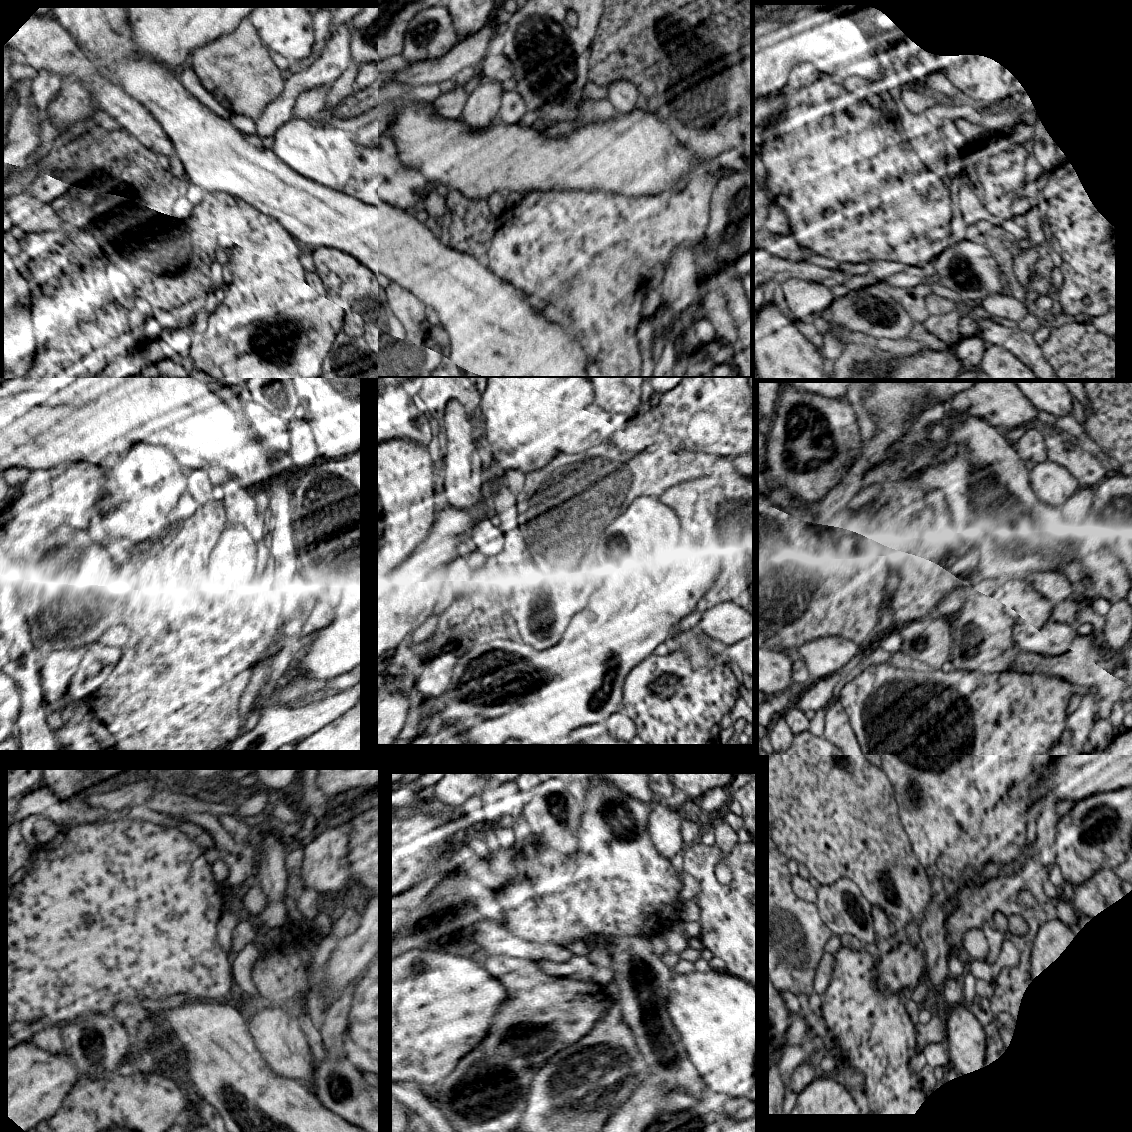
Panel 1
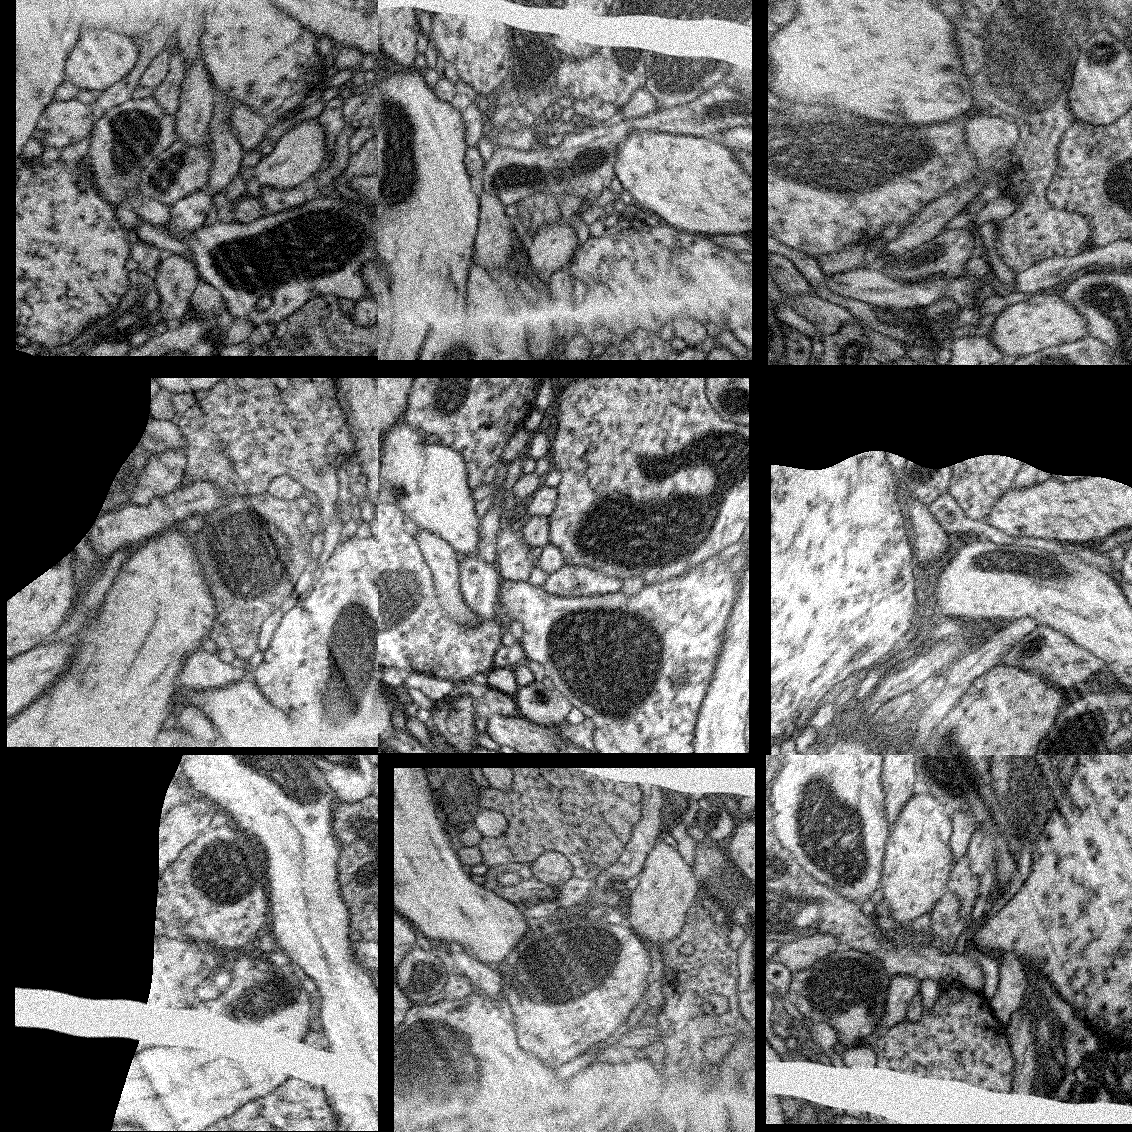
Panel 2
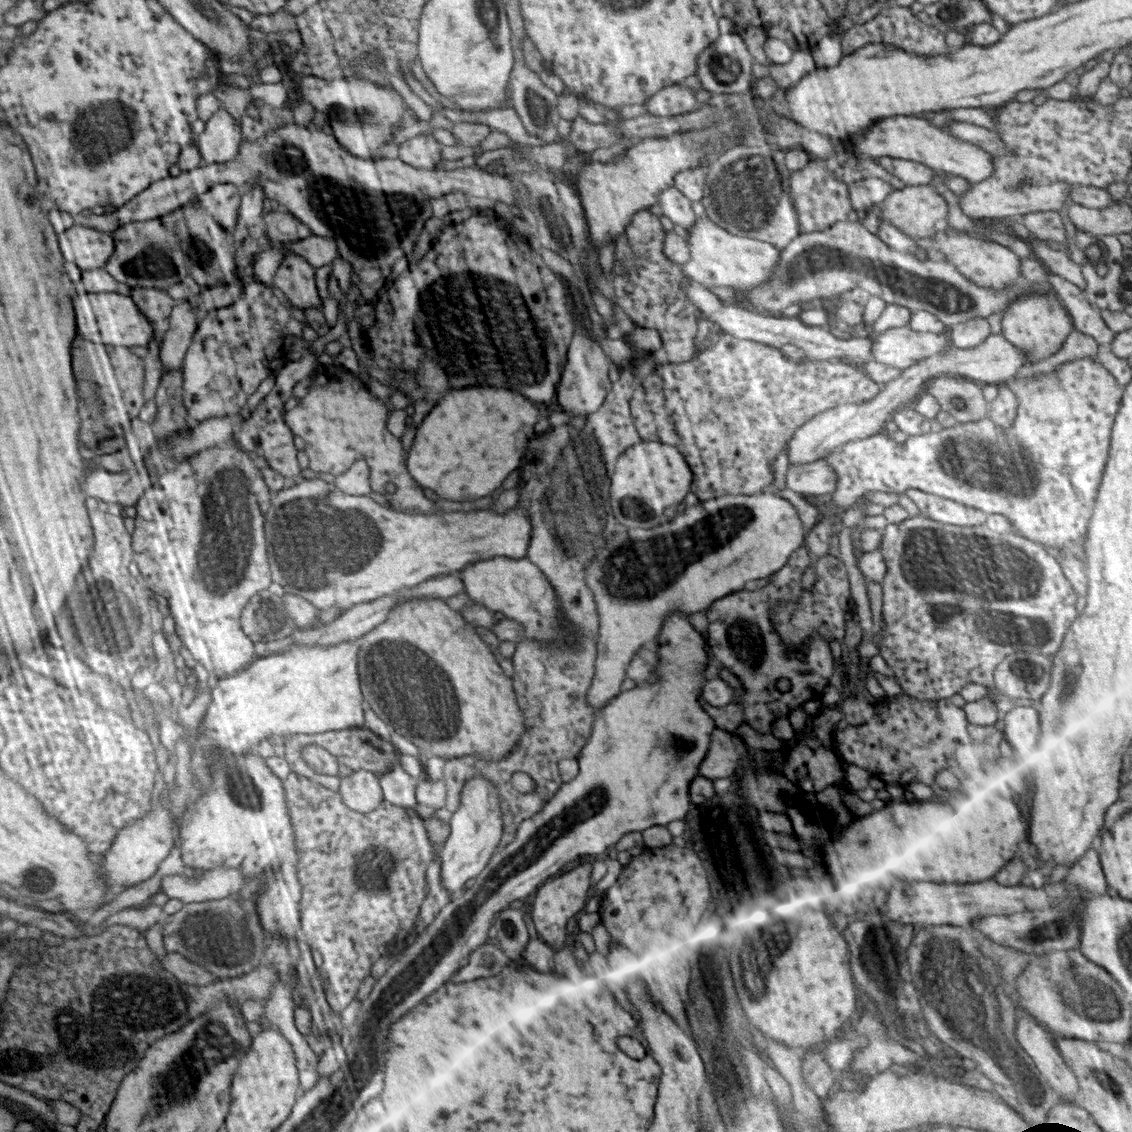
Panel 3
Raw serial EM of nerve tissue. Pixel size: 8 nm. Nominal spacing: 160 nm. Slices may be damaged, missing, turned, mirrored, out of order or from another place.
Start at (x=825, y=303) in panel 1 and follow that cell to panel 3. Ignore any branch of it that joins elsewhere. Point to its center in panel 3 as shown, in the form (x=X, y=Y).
(x=675, y=206)

